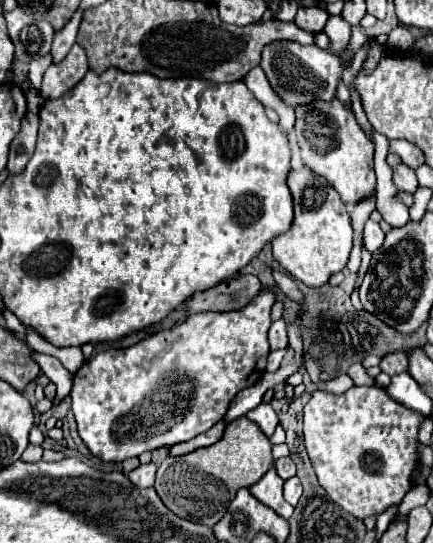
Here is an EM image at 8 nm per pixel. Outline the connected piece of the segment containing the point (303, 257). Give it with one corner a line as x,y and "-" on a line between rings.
308,167
290,171
288,185
294,197
294,223
290,231
272,241
274,259
298,281
308,287
322,287
330,275
342,271
348,263
348,255
354,247
354,229
346,205
338,191
326,183
324,177
312,173

